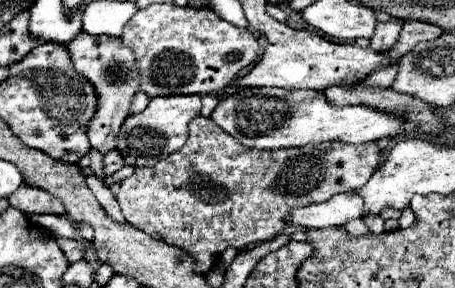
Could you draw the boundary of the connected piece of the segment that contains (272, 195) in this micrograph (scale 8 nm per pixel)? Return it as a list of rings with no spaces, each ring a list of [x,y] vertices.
[[[196,116],[190,122],[190,136],[178,152],[172,152],[156,166],[136,168],[132,176],[120,182],[118,204],[128,224],[148,234],[162,234],[168,244],[186,250],[196,260],[196,272],[208,272],[214,266],[216,256],[222,254],[226,246],[244,250],[252,244],[276,238],[286,228],[286,216],[290,214],[290,210],[324,202],[338,192],[360,188],[374,174],[380,160],[382,150],[376,140],[358,146],[326,142],[318,146],[306,144],[302,148],[258,152],[242,148],[242,144],[238,144],[238,140],[234,140],[234,136],[230,136],[228,132],[222,132],[222,128],[218,128],[212,118]]]

